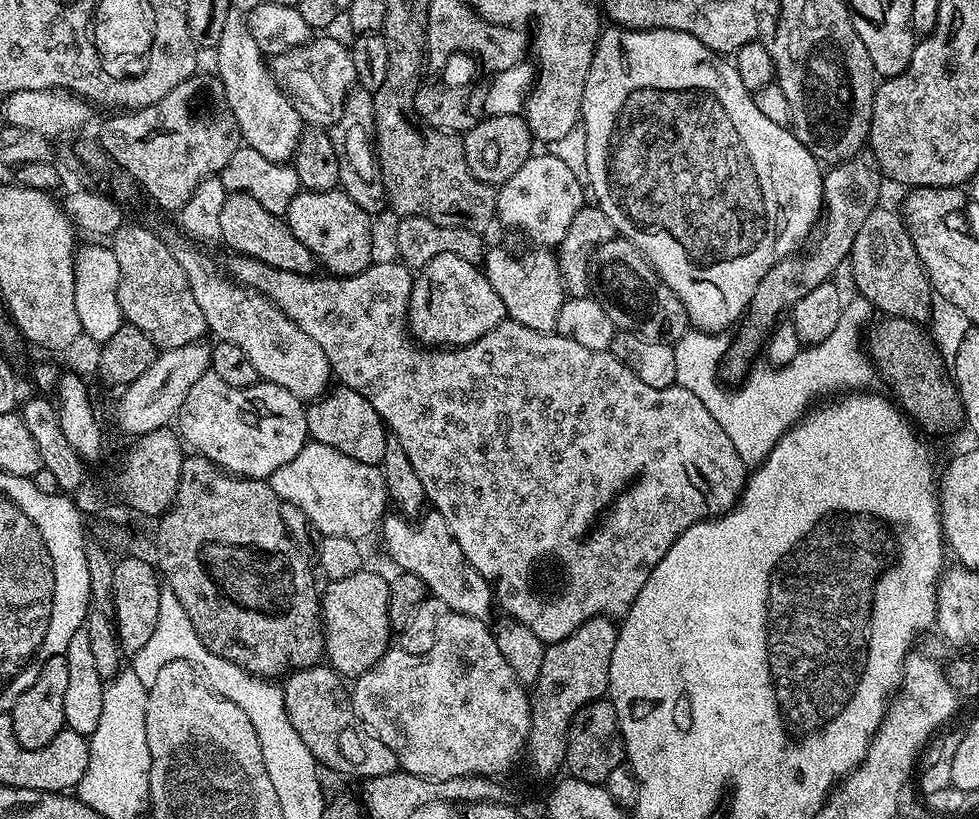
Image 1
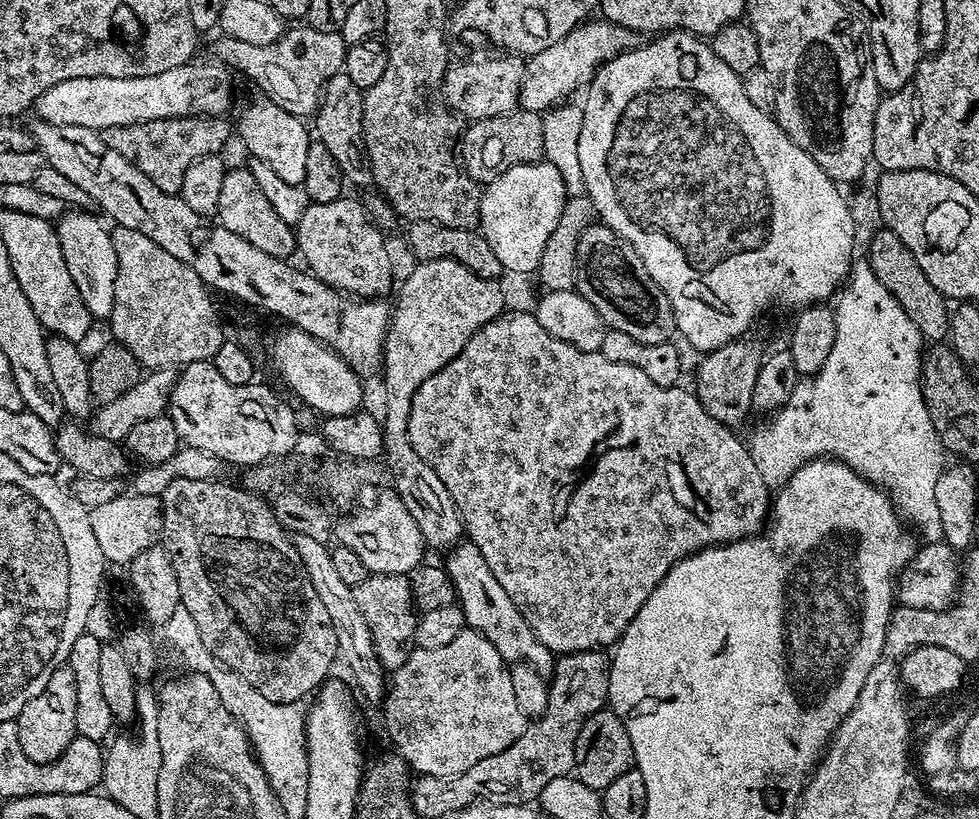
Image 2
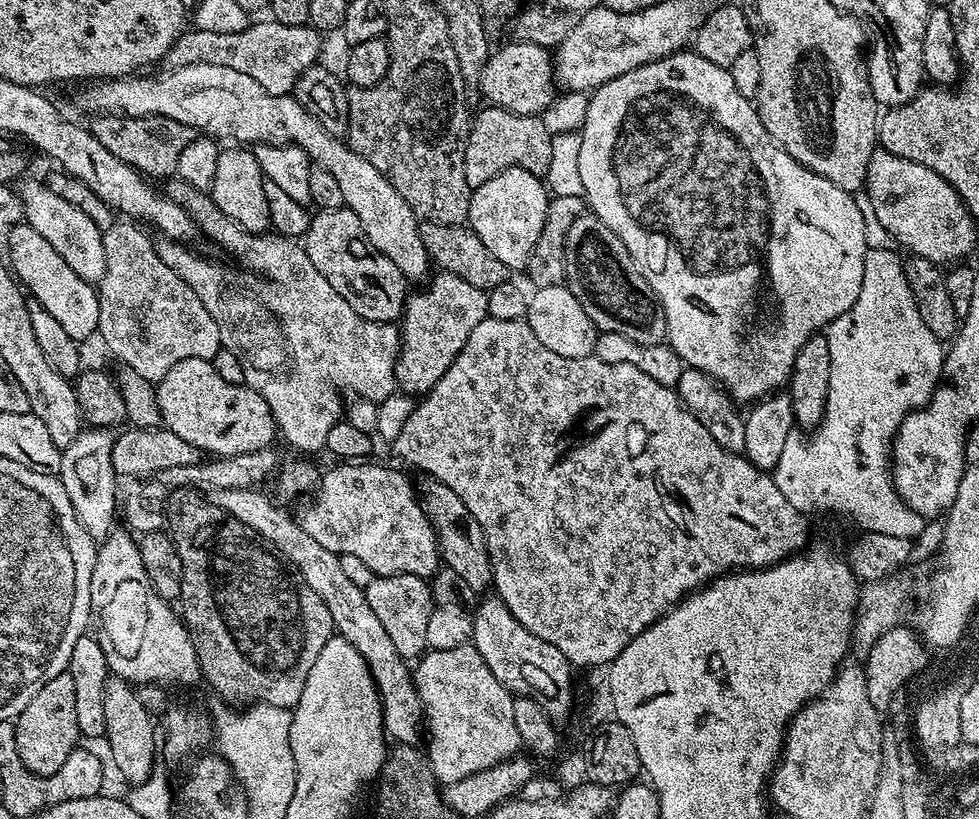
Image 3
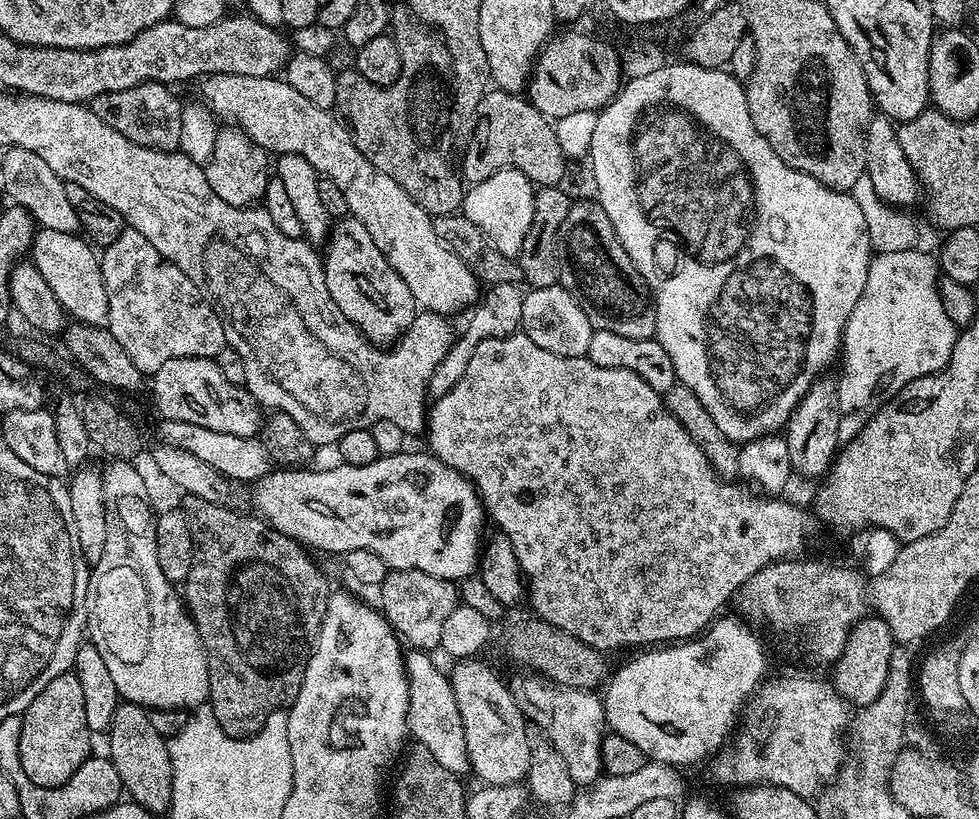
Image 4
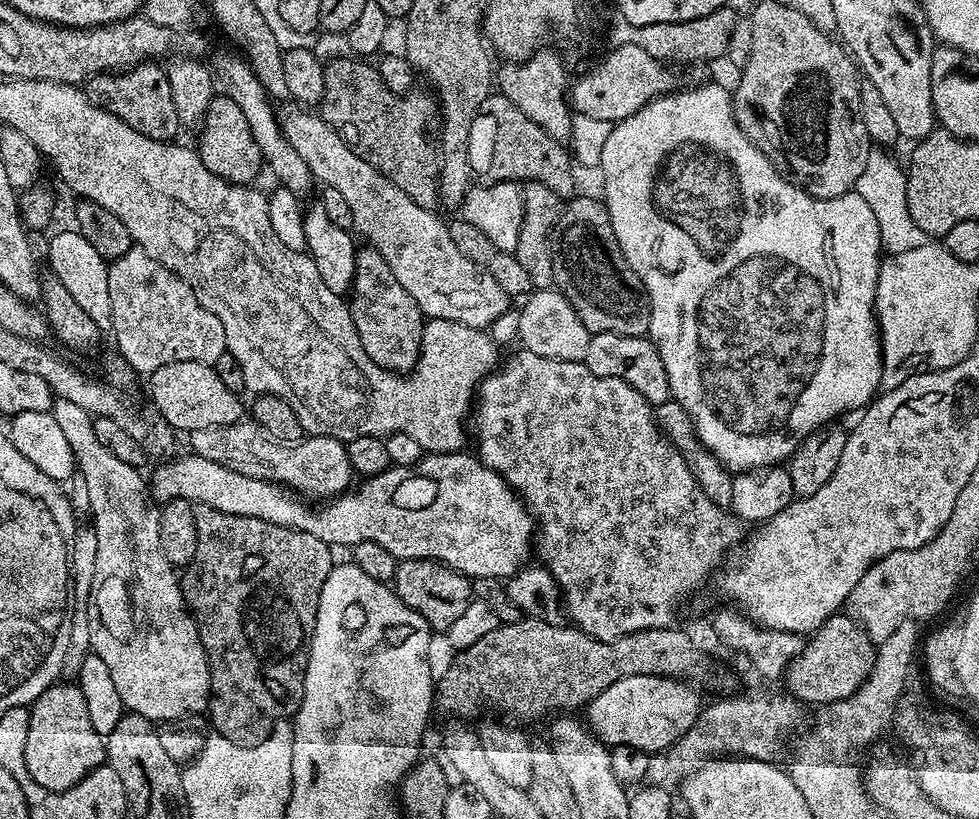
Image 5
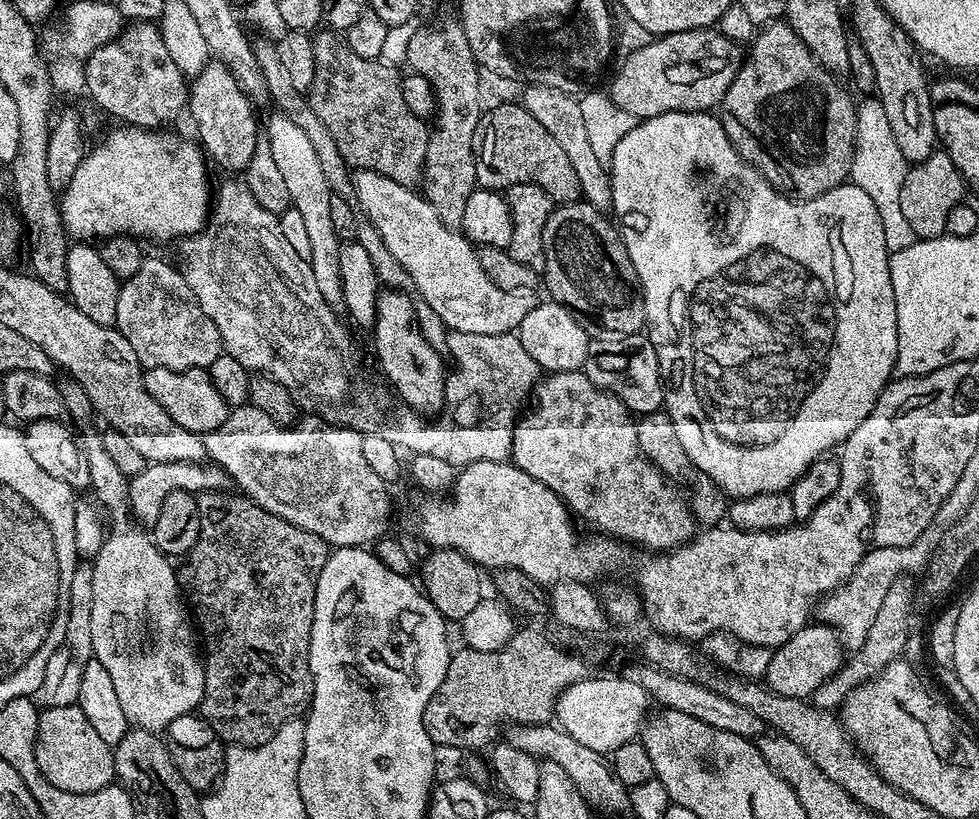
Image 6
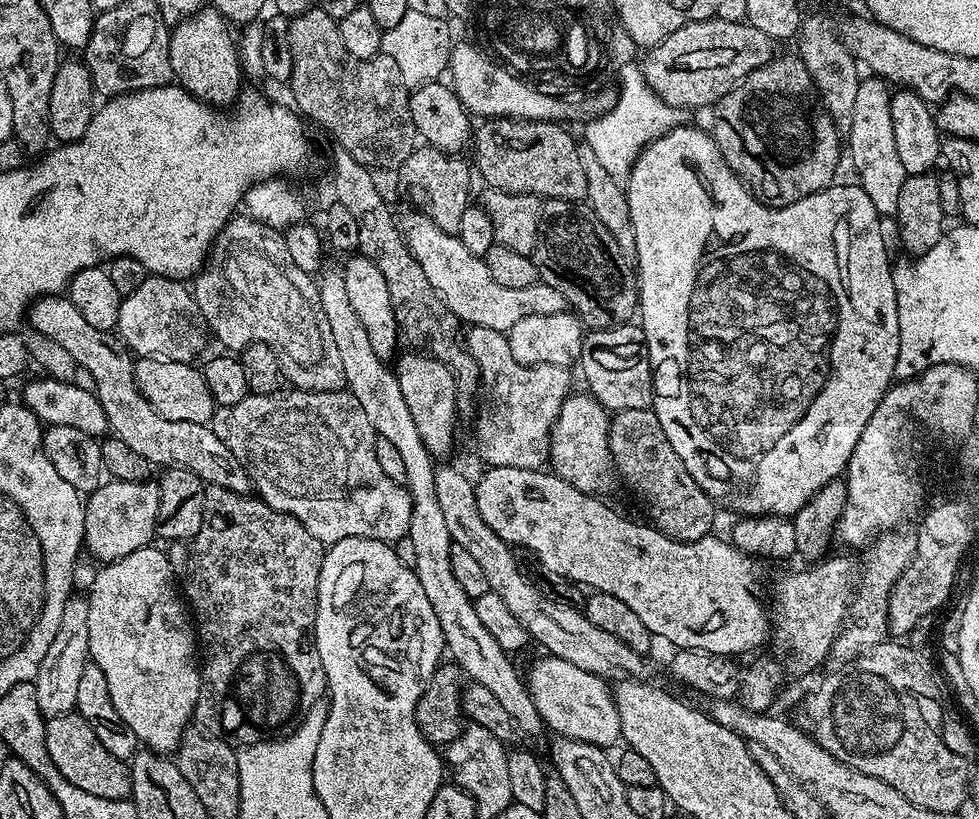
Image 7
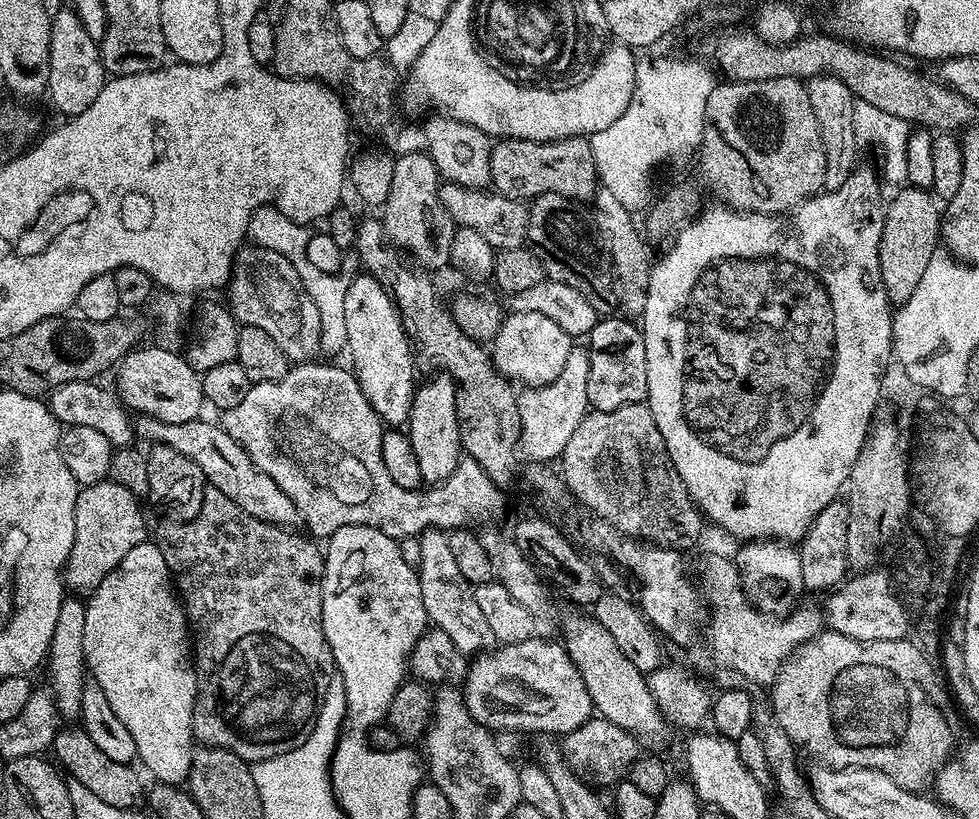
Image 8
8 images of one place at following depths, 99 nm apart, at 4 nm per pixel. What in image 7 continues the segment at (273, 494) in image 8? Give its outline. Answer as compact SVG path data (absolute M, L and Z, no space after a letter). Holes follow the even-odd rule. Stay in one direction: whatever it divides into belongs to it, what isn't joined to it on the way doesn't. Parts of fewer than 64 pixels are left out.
M67 295L42 296L32 301L27 313L27 323L37 337L58 342L62 350L70 353L76 360L77 369L88 371L91 387L94 389L102 410L106 410L106 418L111 435L115 439L126 442L142 458L146 458L153 466L172 466L185 468L194 473L205 485L222 486L231 492L247 493L250 488L248 473L230 454L230 446L212 432L208 424L198 422L170 422L170 418L162 418L146 398L138 390L134 382L133 353L128 351L119 335L112 332L94 330L82 314L78 314L78 306L69 302Z

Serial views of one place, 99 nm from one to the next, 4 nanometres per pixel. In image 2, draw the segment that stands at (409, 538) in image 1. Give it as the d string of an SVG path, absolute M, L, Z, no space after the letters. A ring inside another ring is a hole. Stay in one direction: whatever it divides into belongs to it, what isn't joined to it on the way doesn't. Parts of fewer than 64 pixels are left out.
M461 542L452 545L447 549L445 560L442 560L442 567L448 572L449 578L456 588L456 600L459 603L462 614L464 615L465 625L471 631L482 634L498 650L498 654L506 662L519 662L529 664L534 670L540 672L540 675L548 678L552 675L552 665L554 663L554 654L530 630L526 618L510 602L510 594L502 590L502 585L494 574L490 574L490 566L486 566L486 558L471 542Z

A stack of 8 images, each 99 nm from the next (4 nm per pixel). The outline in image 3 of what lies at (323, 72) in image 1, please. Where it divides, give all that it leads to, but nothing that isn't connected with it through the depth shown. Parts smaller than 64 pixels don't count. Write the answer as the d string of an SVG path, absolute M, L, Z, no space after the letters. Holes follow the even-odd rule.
M271 18L260 20L257 24L256 21L249 23L248 28L238 30L238 34L214 34L210 30L193 27L176 39L167 54L166 64L169 69L198 66L198 62L206 62L210 66L230 66L230 70L250 74L250 78L254 78L258 86L270 90L270 94L287 96L295 89L304 71L321 59L320 40L321 33L308 24L286 26Z

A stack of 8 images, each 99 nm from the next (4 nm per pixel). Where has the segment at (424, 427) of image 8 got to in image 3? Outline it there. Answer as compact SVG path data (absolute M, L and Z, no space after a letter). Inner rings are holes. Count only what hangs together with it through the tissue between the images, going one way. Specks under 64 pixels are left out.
M347 206L332 211L317 211L303 236L302 243L307 257L346 302L362 318L377 320L383 324L399 321L404 315L404 302L410 295L409 281L394 265L366 238L361 219Z

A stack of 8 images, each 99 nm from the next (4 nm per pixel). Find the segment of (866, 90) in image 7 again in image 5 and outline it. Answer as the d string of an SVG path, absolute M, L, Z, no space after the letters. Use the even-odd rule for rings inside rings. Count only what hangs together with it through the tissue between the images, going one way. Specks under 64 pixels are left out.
M869 151L866 158L866 170L862 170L862 178L858 178L854 191L866 198L870 210L874 210L874 218L878 218L878 234L880 246L888 254L906 254L906 250L918 250L918 246L930 243L930 237L910 218L910 206L906 206L905 169L896 160L887 156L887 151Z

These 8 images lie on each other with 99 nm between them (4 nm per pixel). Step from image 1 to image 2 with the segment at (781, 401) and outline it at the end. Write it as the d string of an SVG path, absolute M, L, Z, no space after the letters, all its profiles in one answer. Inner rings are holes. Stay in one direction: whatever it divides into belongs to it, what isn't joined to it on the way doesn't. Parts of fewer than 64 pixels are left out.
M867 258L853 259L847 281L839 289L834 311L836 333L834 346L830 346L830 358L826 358L815 376L797 383L788 401L769 419L773 420L765 432L756 428L746 436L750 458L754 458L758 474L762 474L772 490L779 490L809 460L839 460L887 492L901 517L913 529L920 528L919 535L924 535L927 543L941 543L944 531L938 501L934 499L934 486L938 486L938 478L944 473L946 453L936 438L934 422L930 422L930 410L924 405L922 369L926 339L890 290L878 282L878 274L874 274Z

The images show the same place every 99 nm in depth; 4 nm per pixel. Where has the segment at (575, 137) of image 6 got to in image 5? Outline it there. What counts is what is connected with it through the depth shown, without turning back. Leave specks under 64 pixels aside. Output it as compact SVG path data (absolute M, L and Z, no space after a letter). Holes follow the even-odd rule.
M546 51L535 52L524 63L505 63L505 68L498 72L498 88L505 98L518 106L518 110L522 110L522 114L526 114L526 118L538 122L538 126L542 126L542 130L546 130L546 134L555 140L564 142L571 137L574 115L570 103L570 77L564 73L564 64L559 56L561 53Z

